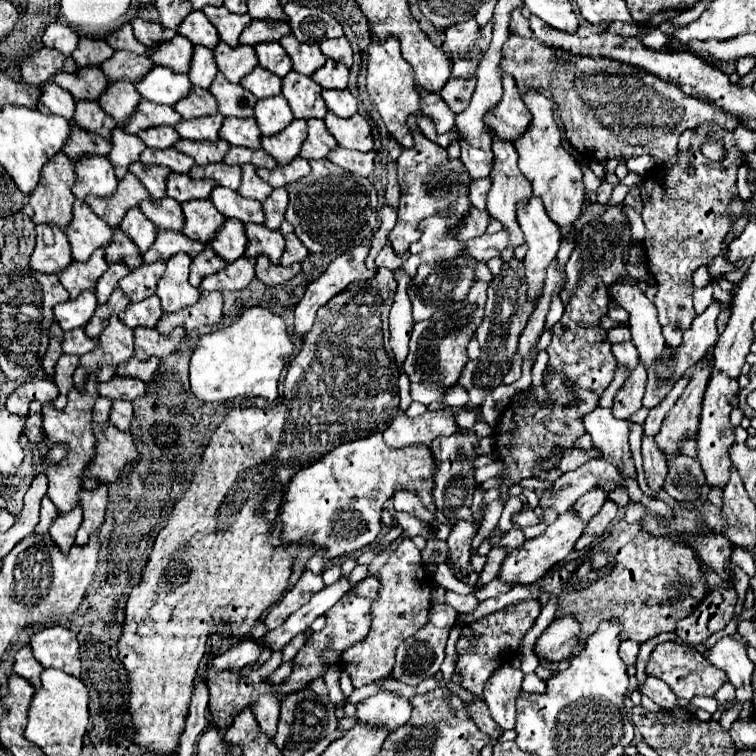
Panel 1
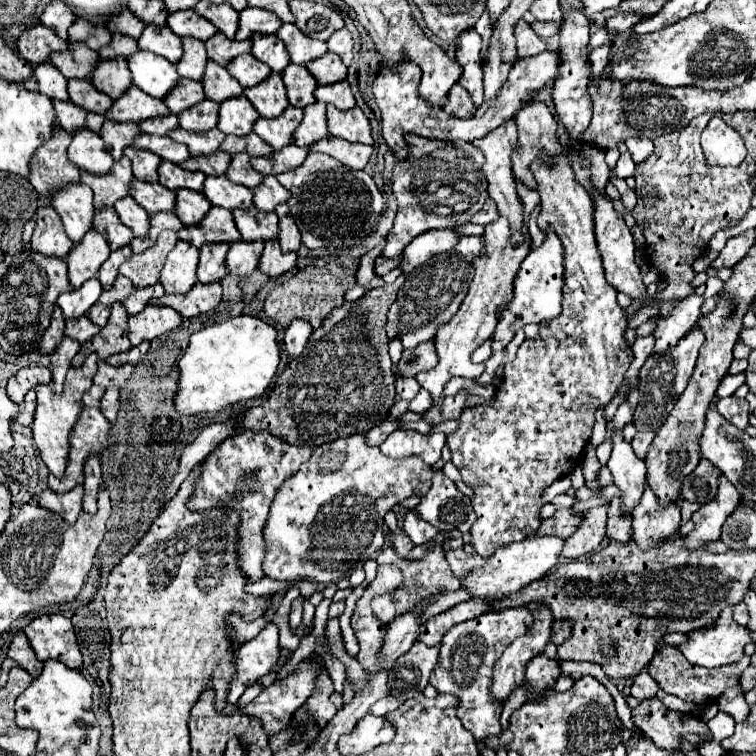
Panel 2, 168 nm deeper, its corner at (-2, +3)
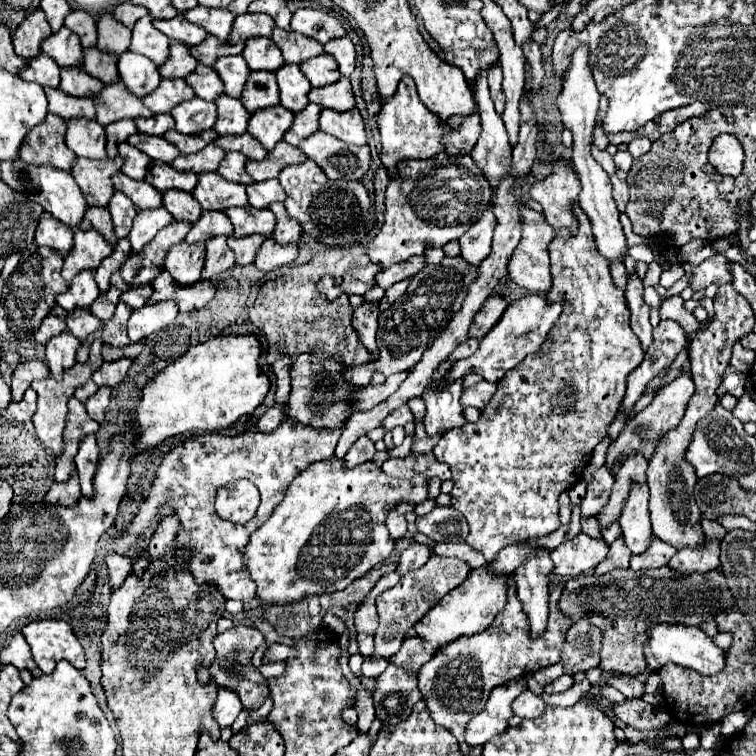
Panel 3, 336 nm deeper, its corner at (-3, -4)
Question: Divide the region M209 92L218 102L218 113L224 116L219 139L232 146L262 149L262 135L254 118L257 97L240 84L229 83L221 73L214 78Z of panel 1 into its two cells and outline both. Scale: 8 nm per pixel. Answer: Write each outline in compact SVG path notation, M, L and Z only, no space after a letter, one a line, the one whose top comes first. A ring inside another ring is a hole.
M217 74L209 87L209 92L215 96L218 102L218 113L224 118L248 119L254 117L257 97L240 84L229 83L225 75Z
M224 118L219 131L219 139L232 146L242 146L254 150L262 149L262 135L255 118Z

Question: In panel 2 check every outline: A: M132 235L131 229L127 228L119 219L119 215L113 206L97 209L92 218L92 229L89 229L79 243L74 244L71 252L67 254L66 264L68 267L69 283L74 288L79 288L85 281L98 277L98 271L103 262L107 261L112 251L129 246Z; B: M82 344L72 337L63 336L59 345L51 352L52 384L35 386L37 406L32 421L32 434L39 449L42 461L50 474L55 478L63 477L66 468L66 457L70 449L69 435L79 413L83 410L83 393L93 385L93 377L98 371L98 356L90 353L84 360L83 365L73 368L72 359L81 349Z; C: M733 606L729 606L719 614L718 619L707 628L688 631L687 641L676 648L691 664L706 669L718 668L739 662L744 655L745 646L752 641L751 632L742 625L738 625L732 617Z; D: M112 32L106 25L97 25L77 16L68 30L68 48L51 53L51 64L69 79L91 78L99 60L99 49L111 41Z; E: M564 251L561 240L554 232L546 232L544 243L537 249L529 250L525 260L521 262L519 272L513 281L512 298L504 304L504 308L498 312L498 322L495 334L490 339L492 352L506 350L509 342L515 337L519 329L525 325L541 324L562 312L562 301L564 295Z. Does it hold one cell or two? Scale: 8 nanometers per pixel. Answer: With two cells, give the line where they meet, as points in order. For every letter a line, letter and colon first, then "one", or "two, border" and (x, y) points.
A: two, border (92, 229), (104, 237), (112, 250)
B: two, border (72, 366), (65, 373), (63, 387), (60, 392), (55, 393), (51, 389), (51, 385)
C: one
D: two, border (68, 43), (79, 40), (97, 52)
E: one

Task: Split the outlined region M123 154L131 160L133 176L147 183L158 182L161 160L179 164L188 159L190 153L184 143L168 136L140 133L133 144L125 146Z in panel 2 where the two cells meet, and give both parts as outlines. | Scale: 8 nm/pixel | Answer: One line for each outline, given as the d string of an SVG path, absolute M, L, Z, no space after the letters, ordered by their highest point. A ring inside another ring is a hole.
M140 133L133 140L133 144L140 147L140 149L155 153L161 160L171 161L171 163L175 164L182 163L190 156L188 147L184 143L174 141L168 136Z
M134 144L125 146L123 154L131 160L134 178L147 183L158 182L158 168L161 162L158 155Z

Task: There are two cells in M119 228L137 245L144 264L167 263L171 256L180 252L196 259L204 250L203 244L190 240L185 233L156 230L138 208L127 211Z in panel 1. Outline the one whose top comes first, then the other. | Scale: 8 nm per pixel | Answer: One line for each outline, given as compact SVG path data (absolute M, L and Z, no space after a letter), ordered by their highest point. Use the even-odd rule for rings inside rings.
M131 208L119 225L120 230L137 245L141 253L148 252L157 238L156 228L138 208Z
M158 231L157 238L148 252L142 253L144 264L167 263L171 256L180 252L196 259L204 250L204 245L190 240L185 233Z

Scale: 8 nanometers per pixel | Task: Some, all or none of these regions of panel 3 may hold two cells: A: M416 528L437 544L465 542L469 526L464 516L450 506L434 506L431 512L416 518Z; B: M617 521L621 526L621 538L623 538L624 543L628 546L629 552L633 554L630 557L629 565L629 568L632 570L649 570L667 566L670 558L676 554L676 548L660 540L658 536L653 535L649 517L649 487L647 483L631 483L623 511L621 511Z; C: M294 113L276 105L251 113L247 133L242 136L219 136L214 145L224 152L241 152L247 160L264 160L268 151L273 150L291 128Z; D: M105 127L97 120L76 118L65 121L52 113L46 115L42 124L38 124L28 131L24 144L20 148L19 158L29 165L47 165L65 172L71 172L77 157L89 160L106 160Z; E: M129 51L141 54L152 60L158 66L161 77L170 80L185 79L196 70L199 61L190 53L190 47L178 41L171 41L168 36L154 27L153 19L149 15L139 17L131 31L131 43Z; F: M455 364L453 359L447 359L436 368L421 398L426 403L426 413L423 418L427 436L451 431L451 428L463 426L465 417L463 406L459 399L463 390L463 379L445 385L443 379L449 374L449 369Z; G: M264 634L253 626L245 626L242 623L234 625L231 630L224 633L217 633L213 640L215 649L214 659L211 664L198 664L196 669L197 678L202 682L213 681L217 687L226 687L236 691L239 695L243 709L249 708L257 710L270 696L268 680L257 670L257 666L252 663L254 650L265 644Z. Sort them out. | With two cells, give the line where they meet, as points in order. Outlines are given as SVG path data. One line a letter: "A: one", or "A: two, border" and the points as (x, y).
A: one
B: two, border (653, 535), (645, 549), (633, 555)
C: two, border (247, 133), (257, 141), (267, 151)
D: two, border (67, 121), (64, 142), (77, 156)
E: two, border (170, 40), (168, 57), (158, 67)
F: one
G: one

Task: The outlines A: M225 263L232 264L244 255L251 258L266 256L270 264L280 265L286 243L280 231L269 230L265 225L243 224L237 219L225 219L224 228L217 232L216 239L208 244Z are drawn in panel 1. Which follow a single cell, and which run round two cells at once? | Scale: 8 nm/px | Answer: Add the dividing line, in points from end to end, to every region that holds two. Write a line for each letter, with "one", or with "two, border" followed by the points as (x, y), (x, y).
A: two, border (246, 225), (244, 232), (248, 241), (244, 254)

